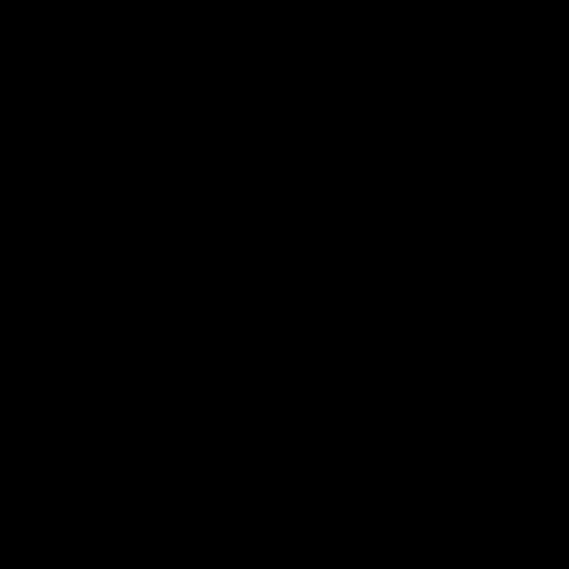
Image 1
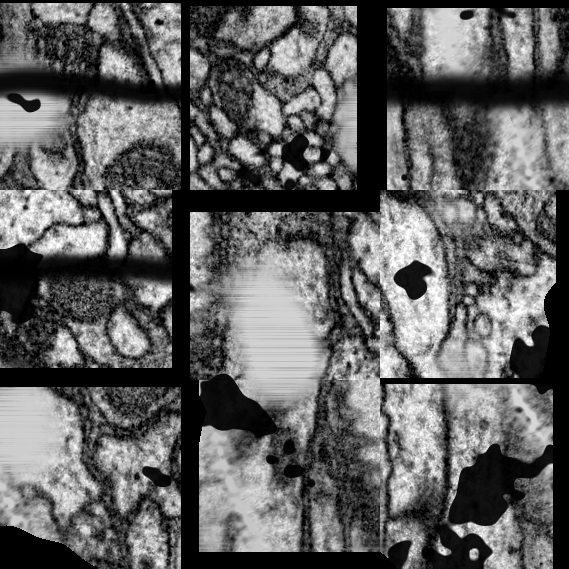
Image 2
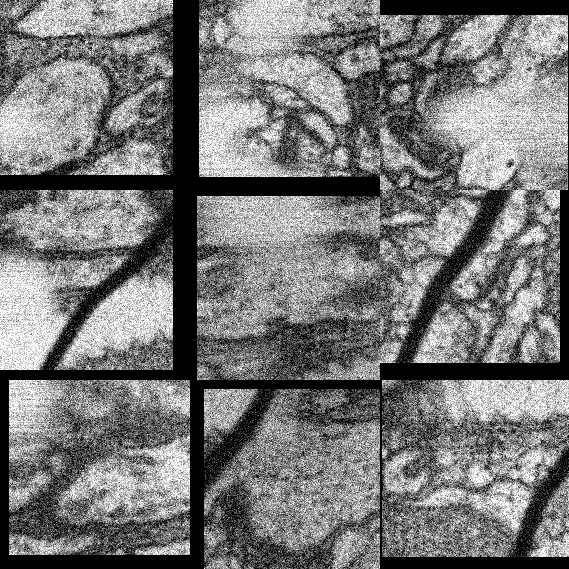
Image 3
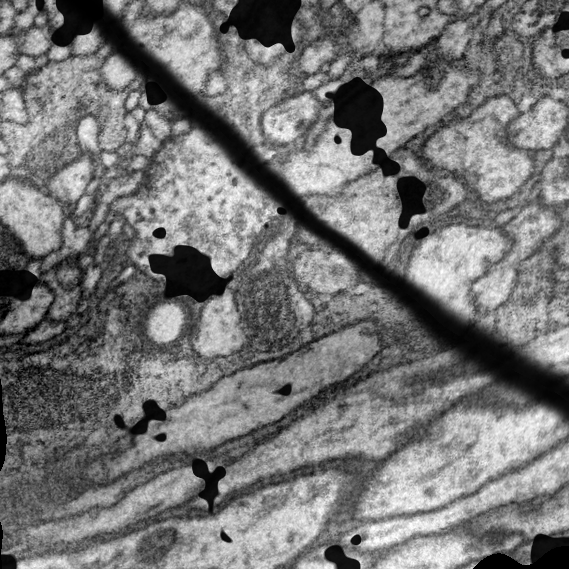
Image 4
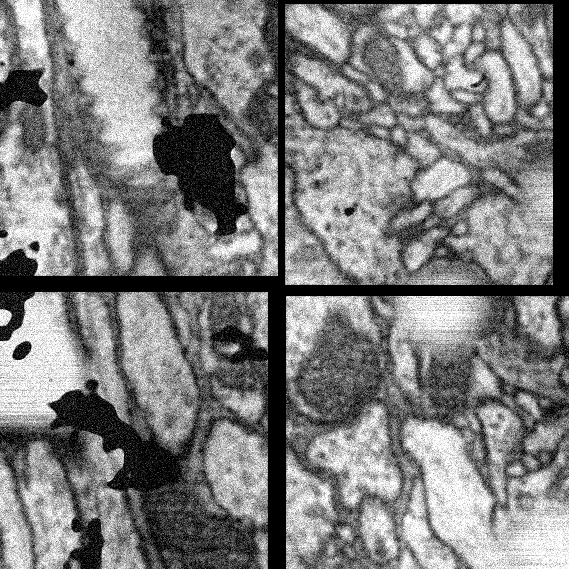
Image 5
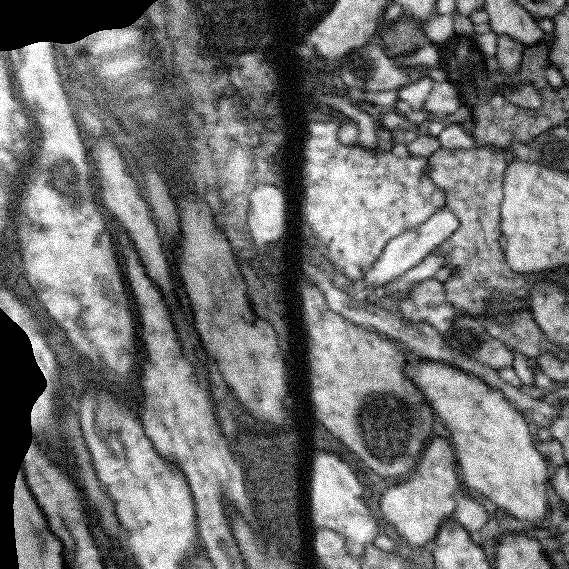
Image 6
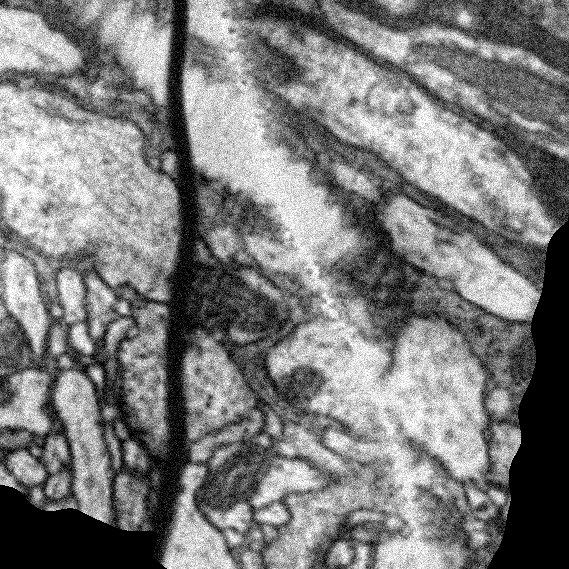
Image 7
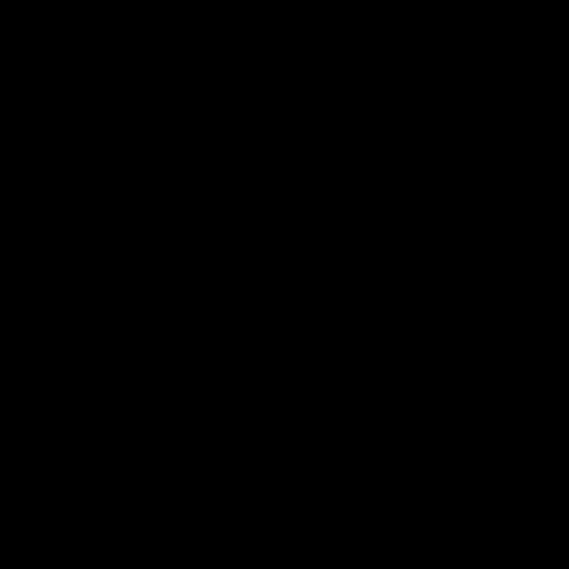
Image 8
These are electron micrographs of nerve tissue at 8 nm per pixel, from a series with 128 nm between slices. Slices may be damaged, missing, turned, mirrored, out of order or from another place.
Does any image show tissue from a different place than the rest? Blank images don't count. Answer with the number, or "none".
none

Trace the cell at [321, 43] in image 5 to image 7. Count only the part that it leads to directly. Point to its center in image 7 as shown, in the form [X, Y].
[22, 292]

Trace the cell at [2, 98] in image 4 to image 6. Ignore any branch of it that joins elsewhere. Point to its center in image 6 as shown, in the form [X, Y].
[440, 29]

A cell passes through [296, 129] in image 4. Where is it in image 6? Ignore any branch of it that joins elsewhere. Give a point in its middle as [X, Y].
[469, 336]

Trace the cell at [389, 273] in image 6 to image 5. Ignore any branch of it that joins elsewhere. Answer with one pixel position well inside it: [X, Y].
[434, 183]

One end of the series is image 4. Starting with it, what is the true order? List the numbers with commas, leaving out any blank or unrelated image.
4, 6, 2, 5, 3, 7

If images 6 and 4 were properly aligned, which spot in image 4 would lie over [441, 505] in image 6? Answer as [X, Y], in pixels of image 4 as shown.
[483, 144]

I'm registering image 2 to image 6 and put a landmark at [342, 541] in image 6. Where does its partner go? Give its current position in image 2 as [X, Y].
[47, 486]

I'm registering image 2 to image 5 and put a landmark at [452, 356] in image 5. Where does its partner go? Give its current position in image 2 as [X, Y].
[56, 337]

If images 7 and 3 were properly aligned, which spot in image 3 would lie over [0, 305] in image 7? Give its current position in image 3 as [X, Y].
[469, 77]

